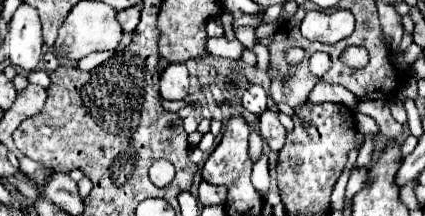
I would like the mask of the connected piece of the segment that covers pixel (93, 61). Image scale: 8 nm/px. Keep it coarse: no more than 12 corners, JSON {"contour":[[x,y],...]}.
{"contour":[[94,52],[76,62],[76,68],[86,72],[100,66],[106,52]]}

